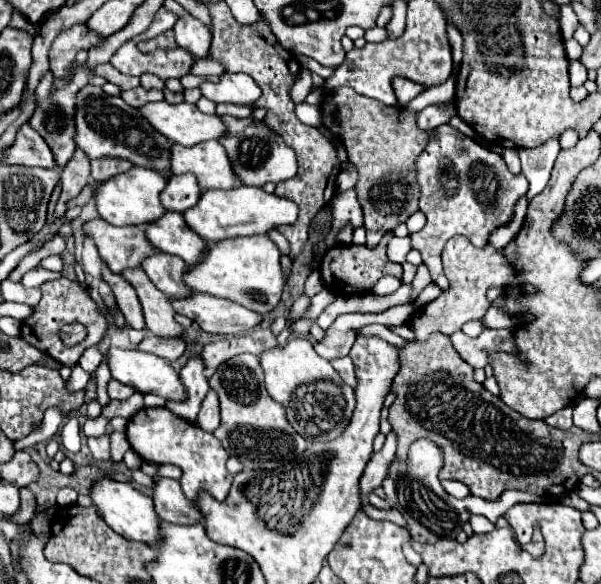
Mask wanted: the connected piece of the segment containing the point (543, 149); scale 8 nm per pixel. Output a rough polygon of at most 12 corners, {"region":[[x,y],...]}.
{"region":[[559,138],[519,150],[527,202],[549,182]]}

